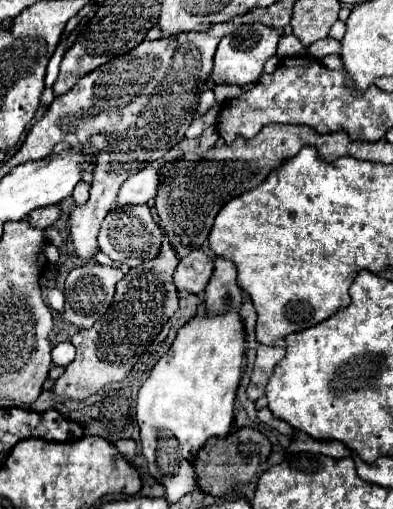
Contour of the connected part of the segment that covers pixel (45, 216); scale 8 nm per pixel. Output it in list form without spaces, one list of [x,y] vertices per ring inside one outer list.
[[[54,205],[52,209],[36,209],[36,213],[30,213],[26,217],[26,221],[32,225],[32,227],[38,227],[38,229],[46,229],[50,227],[60,215],[60,207]]]

